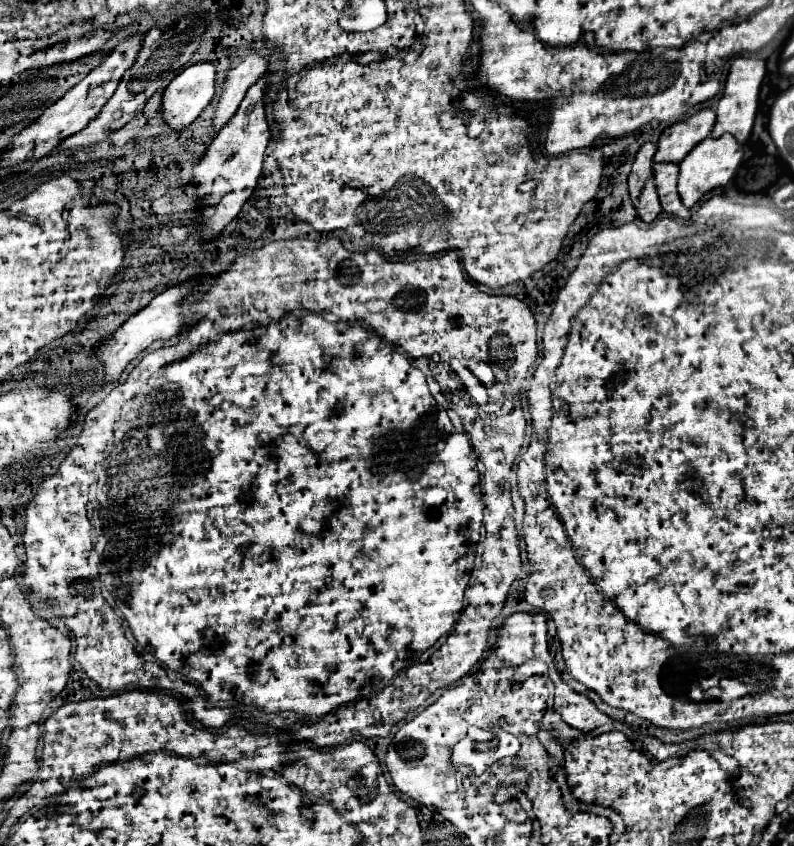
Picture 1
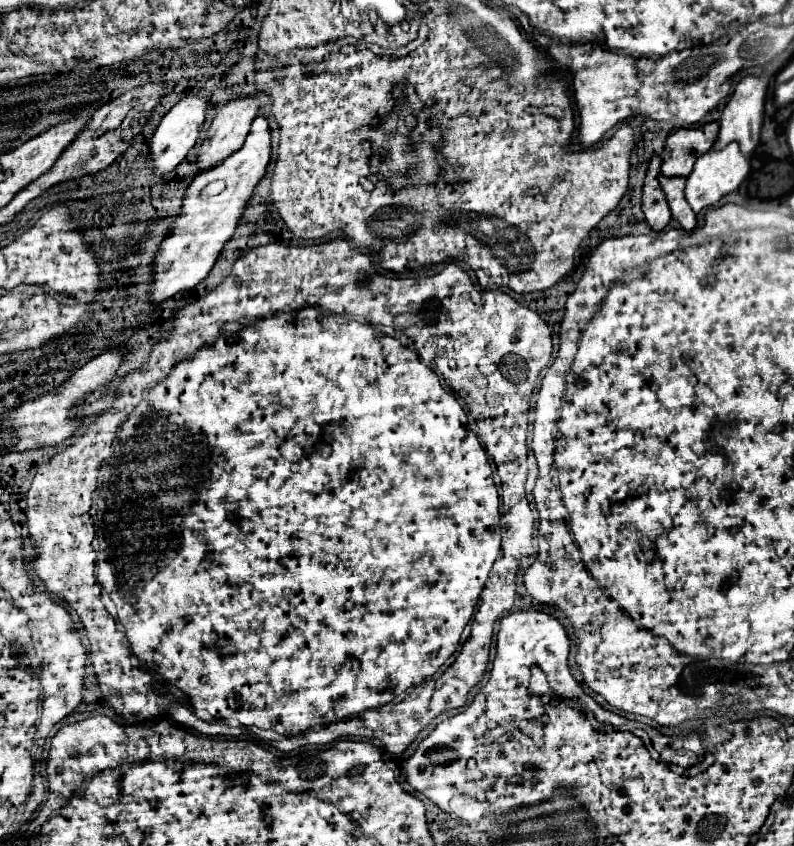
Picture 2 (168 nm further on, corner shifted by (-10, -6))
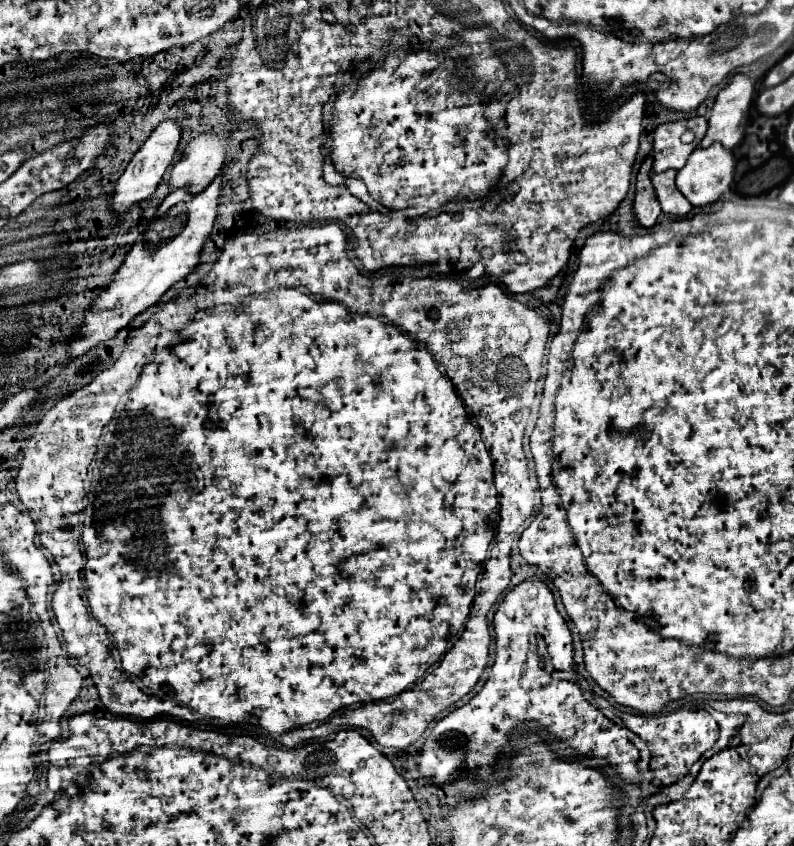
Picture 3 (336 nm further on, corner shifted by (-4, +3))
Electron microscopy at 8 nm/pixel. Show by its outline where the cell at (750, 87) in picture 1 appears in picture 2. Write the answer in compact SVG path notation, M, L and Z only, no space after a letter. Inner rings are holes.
M748 75L736 85L730 101L726 103L726 107L722 111L720 133L718 133L718 139L714 143L714 149L724 149L730 141L738 141L740 143L740 151L746 153L746 155L750 155L756 149L758 139L760 139L762 119L764 119L766 89L768 89L768 83L762 77L756 77L756 75Z

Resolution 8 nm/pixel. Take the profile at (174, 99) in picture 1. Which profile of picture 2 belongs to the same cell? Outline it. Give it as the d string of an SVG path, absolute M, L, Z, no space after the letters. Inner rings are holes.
M186 93L160 121L152 141L150 141L150 153L154 159L154 169L160 177L166 177L178 163L184 161L188 151L196 145L196 139L200 135L200 127L204 123L206 111L208 111L210 101L206 97L200 97L198 93Z

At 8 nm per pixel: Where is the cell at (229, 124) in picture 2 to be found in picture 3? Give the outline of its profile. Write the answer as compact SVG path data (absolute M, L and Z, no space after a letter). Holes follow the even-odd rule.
M200 134L184 150L170 172L170 188L188 188L190 194L202 192L222 170L226 140L218 134Z

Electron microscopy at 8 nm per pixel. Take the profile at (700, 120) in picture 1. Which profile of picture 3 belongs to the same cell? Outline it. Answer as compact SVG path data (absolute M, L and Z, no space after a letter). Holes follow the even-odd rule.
M694 116L688 120L678 120L670 124L660 124L654 132L654 148L652 148L652 158L654 158L654 172L664 172L664 170L680 170L684 168L688 156L692 150L700 146L700 140L706 134L706 118L704 116ZM690 130L694 134L694 140L690 144L684 144L680 136Z

